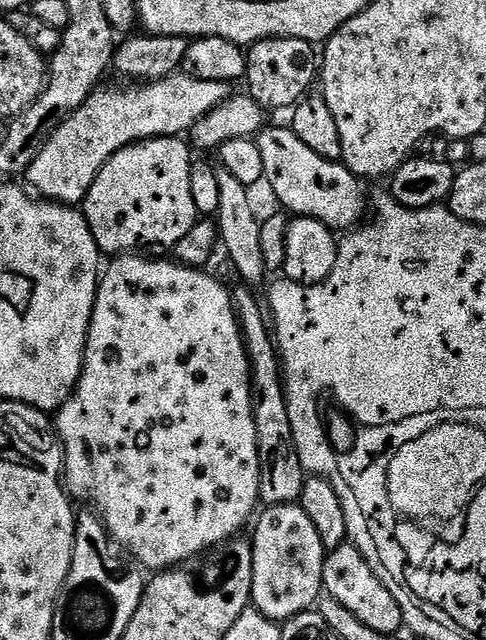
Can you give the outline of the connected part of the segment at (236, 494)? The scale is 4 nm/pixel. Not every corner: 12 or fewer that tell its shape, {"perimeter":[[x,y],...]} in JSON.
{"perimeter":[[104,268],[65,486],[153,573],[260,504],[230,288]]}

